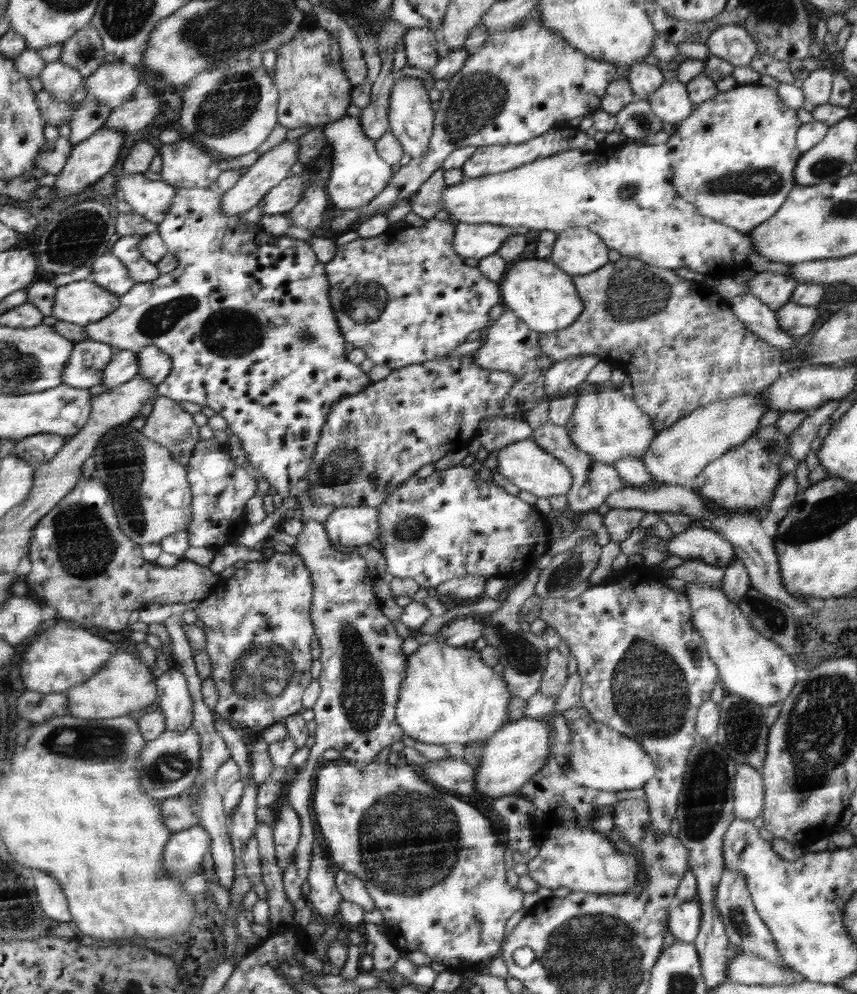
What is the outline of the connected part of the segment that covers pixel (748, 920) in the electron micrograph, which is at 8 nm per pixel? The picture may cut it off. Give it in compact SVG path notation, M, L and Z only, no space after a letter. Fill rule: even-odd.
M727 868L723 870L715 899L716 908L725 926L726 936L734 946L741 948L743 952L752 952L763 957L764 960L768 960L768 963L780 967L782 971L792 970L788 964L784 964L782 955L778 954L778 947L771 935L771 930L755 909L750 898L750 891L745 883L745 876L742 876L741 872Z

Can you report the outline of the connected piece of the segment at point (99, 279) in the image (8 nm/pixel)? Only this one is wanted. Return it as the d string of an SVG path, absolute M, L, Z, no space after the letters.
M107 252L91 264L90 281L120 297L136 284L124 264Z

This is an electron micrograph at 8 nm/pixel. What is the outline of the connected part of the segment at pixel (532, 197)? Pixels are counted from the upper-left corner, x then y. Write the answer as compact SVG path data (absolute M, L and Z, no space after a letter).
M625 142L618 148L610 148L603 144L601 150L592 150L590 152L580 149L568 150L564 153L558 153L551 157L539 158L538 160L519 166L518 168L496 173L484 175L478 178L465 177L459 183L445 186L445 191L441 194L441 204L443 204L444 212L448 212L450 221L456 225L460 222L466 224L500 224L504 226L527 226L530 230L552 230L552 232L562 232L566 228L572 226L584 226L594 230L594 233L600 234L600 238L604 238L604 242L608 242L608 246L618 250L620 254L640 259L642 262L652 266L664 267L665 269L688 268L695 272L700 272L705 276L718 275L719 277L734 279L738 277L740 272L744 272L748 254L755 252L752 239L749 234L729 227L725 223L718 222L703 216L699 213L698 207L694 203L686 202L679 197L678 191L674 185L674 170L671 169L670 148L666 144L639 145L634 142Z

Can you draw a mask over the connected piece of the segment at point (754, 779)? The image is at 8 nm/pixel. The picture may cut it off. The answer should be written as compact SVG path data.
M751 766L737 767L733 782L735 818L748 822L761 815L762 802L766 801L766 790L762 790L762 777Z

